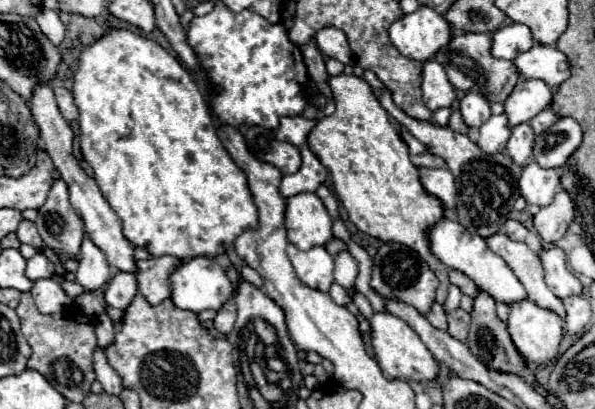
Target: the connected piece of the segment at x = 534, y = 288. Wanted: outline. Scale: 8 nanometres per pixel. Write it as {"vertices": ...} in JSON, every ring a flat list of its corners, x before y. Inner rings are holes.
{"vertices":[[491,235,485,239,489,249,503,257,505,263,511,267,511,271,517,275,517,279,523,283,523,287,529,293,529,299,547,311,557,313,561,319,565,317,565,309,559,297,551,293,551,289,545,285,545,271,543,263,537,253,533,253,525,243,511,241,507,235]]}

